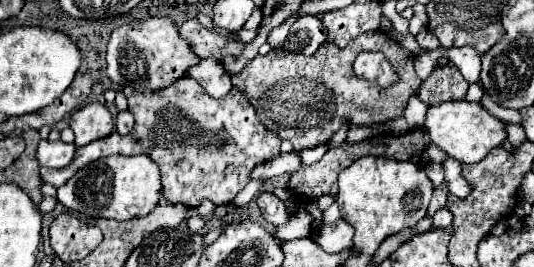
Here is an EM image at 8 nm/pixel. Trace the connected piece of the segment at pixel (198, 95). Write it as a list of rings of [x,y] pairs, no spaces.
[[[184,77],[184,79],[178,79],[176,83],[172,83],[170,87],[166,87],[162,91],[156,91],[156,93],[140,93],[140,91],[134,91],[132,87],[126,87],[124,93],[126,93],[126,99],[128,99],[128,107],[130,107],[130,111],[136,119],[132,135],[122,137],[118,133],[112,133],[104,139],[92,141],[86,147],[78,147],[76,157],[74,157],[70,167],[56,169],[56,171],[50,171],[50,169],[44,171],[40,167],[42,181],[46,181],[54,187],[60,187],[62,183],[66,183],[70,179],[70,175],[74,175],[78,169],[82,169],[84,165],[88,165],[88,163],[92,163],[100,157],[142,155],[144,153],[152,161],[156,161],[160,171],[162,171],[162,187],[164,187],[162,195],[164,195],[164,199],[168,199],[170,203],[182,203],[182,205],[194,209],[194,207],[200,205],[202,199],[210,199],[216,205],[226,205],[238,191],[242,191],[248,185],[250,171],[258,163],[268,161],[270,153],[280,153],[282,139],[260,123],[252,103],[250,103],[250,99],[244,91],[232,89],[226,97],[212,99],[194,79]]]

